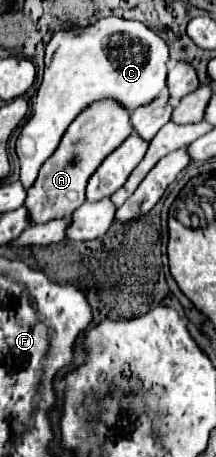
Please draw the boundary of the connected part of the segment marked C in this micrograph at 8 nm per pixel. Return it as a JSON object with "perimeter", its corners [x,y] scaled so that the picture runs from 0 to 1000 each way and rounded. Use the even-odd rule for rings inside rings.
{"perimeter":[[[491,37],[407,59],[259,72],[213,103],[204,173],[157,212],[148,252],[74,309],[102,405],[120,414],[148,409],[194,357],[259,330],[306,278],[426,221],[519,212],[602,243],[713,221],[769,190],[769,138],[778,103],[759,85],[648,46]]]}

